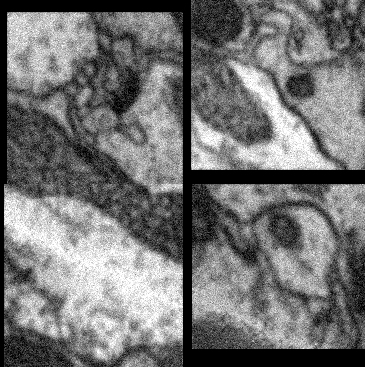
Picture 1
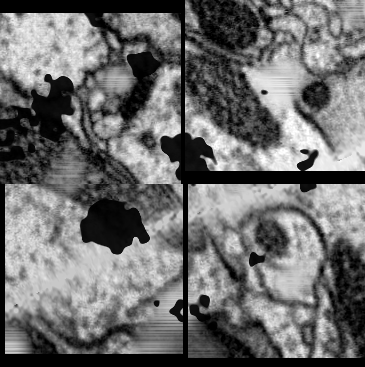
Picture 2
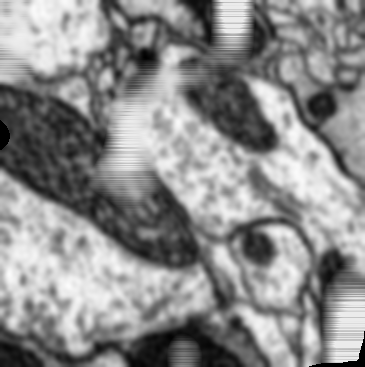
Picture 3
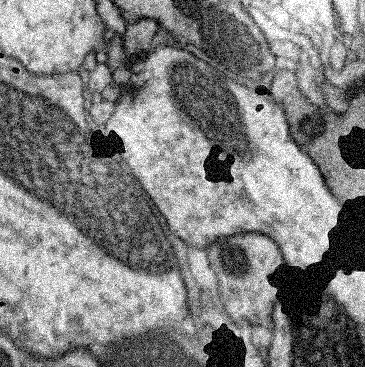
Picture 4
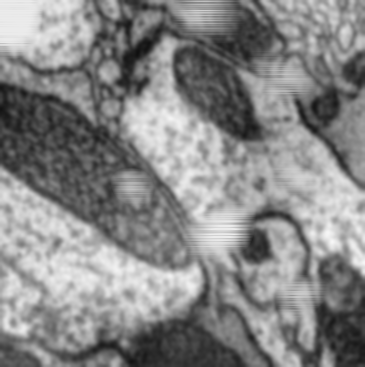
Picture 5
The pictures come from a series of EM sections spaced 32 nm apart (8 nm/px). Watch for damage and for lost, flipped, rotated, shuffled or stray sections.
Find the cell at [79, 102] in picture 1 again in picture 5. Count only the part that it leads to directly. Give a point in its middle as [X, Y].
[109, 70]

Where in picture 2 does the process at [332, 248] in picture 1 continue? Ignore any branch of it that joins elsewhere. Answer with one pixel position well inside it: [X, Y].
[288, 252]

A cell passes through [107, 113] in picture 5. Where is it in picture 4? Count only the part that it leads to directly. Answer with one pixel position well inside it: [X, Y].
[102, 113]

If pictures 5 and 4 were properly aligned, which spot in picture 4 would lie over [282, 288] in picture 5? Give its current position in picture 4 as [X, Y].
[257, 304]

